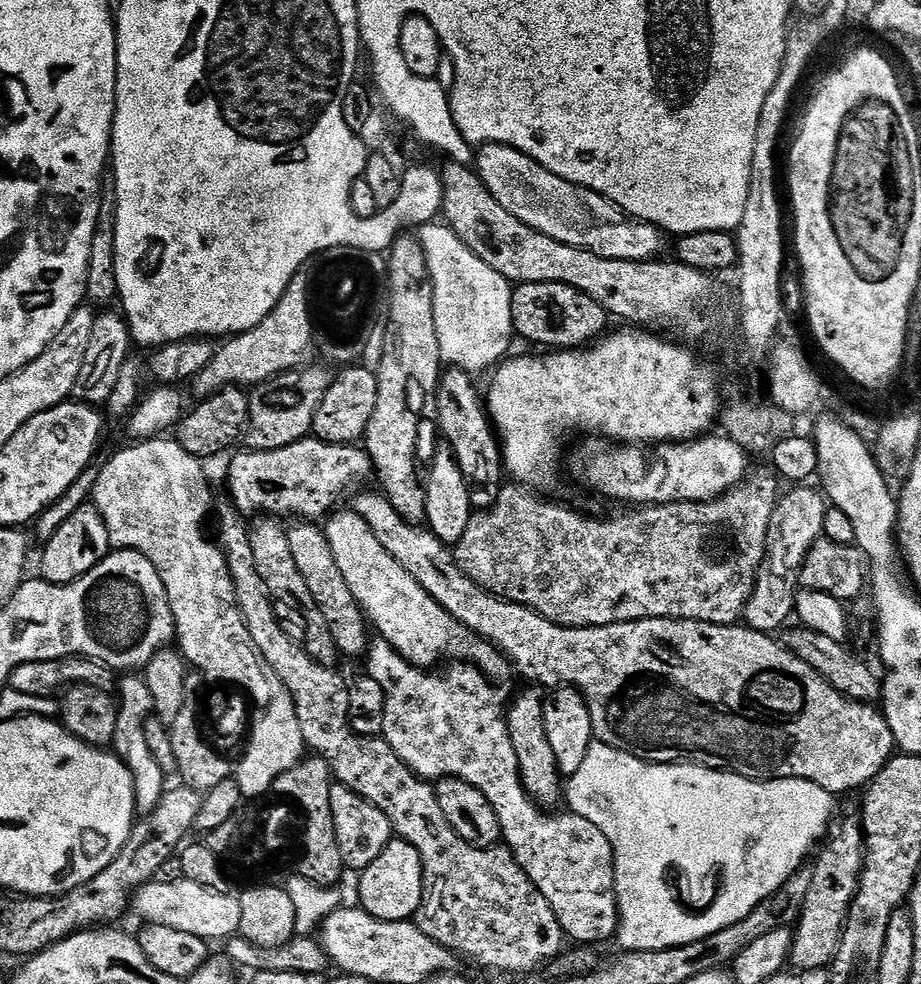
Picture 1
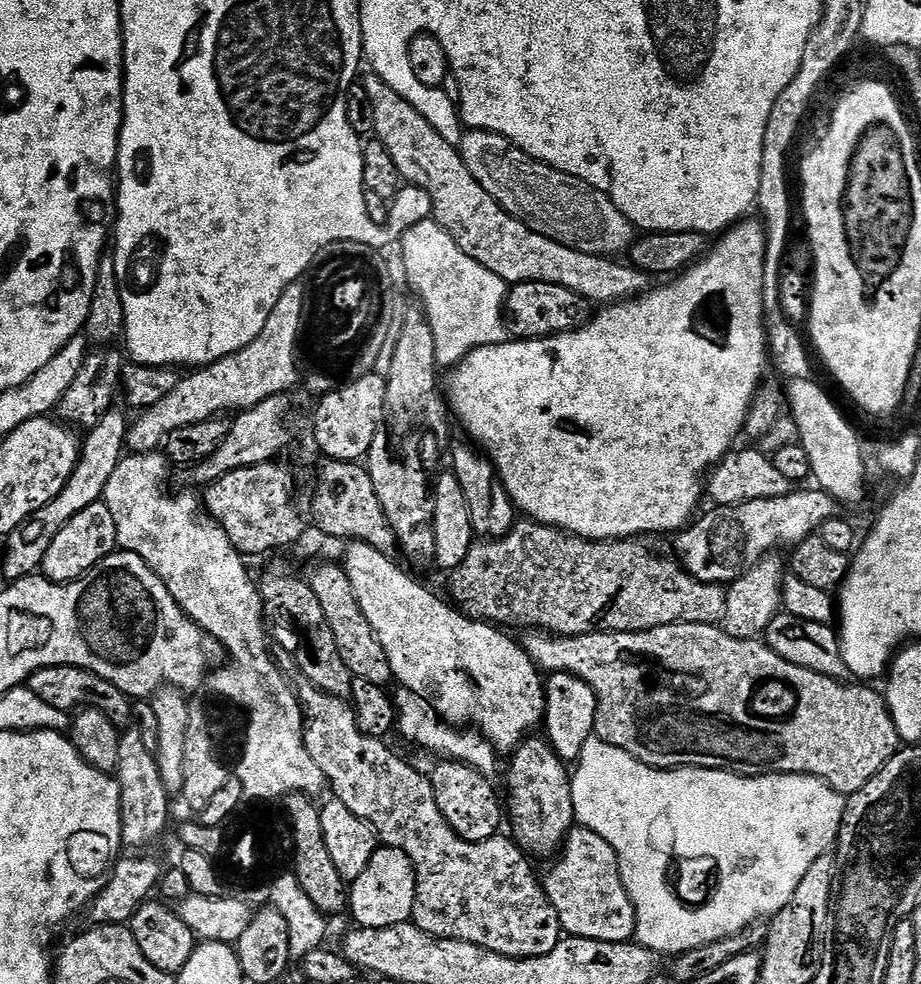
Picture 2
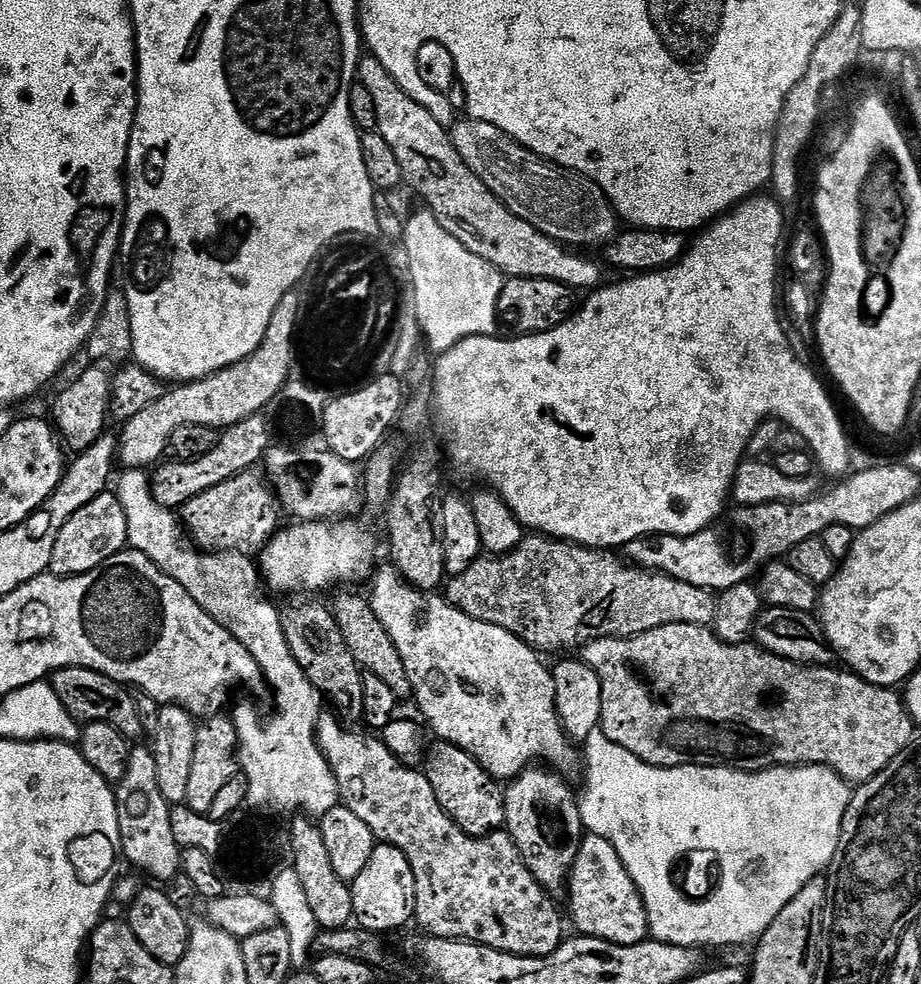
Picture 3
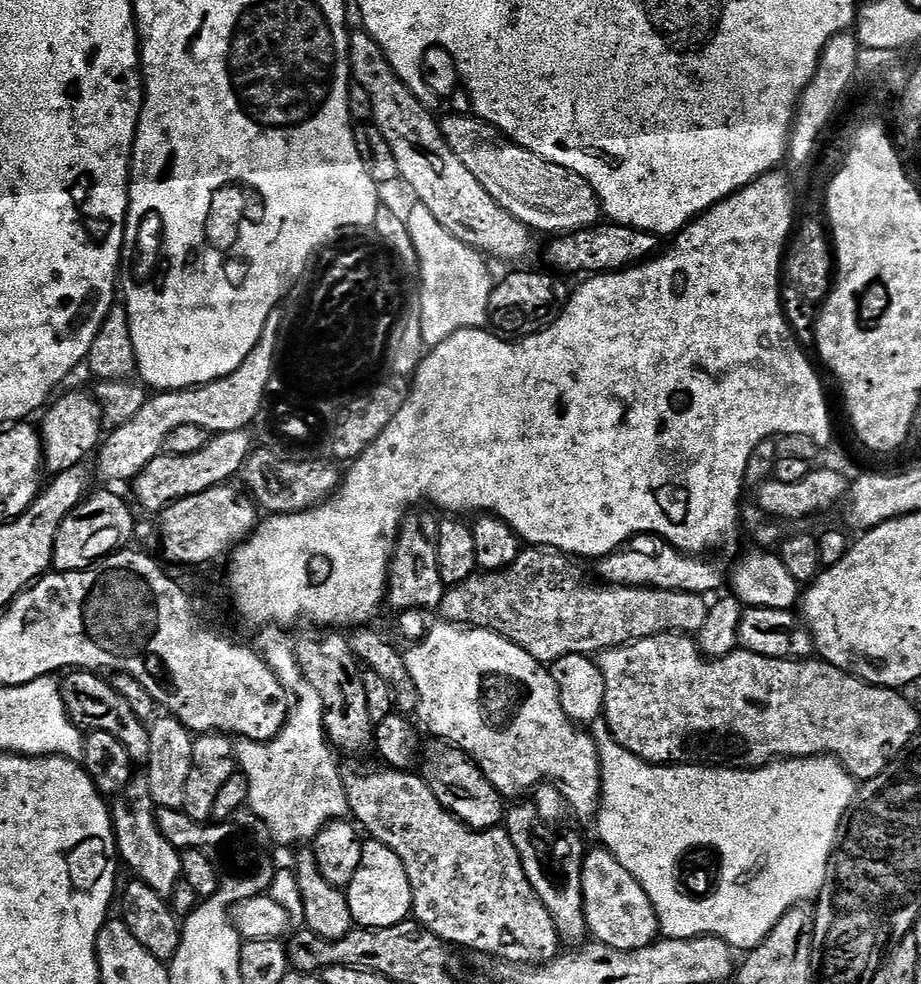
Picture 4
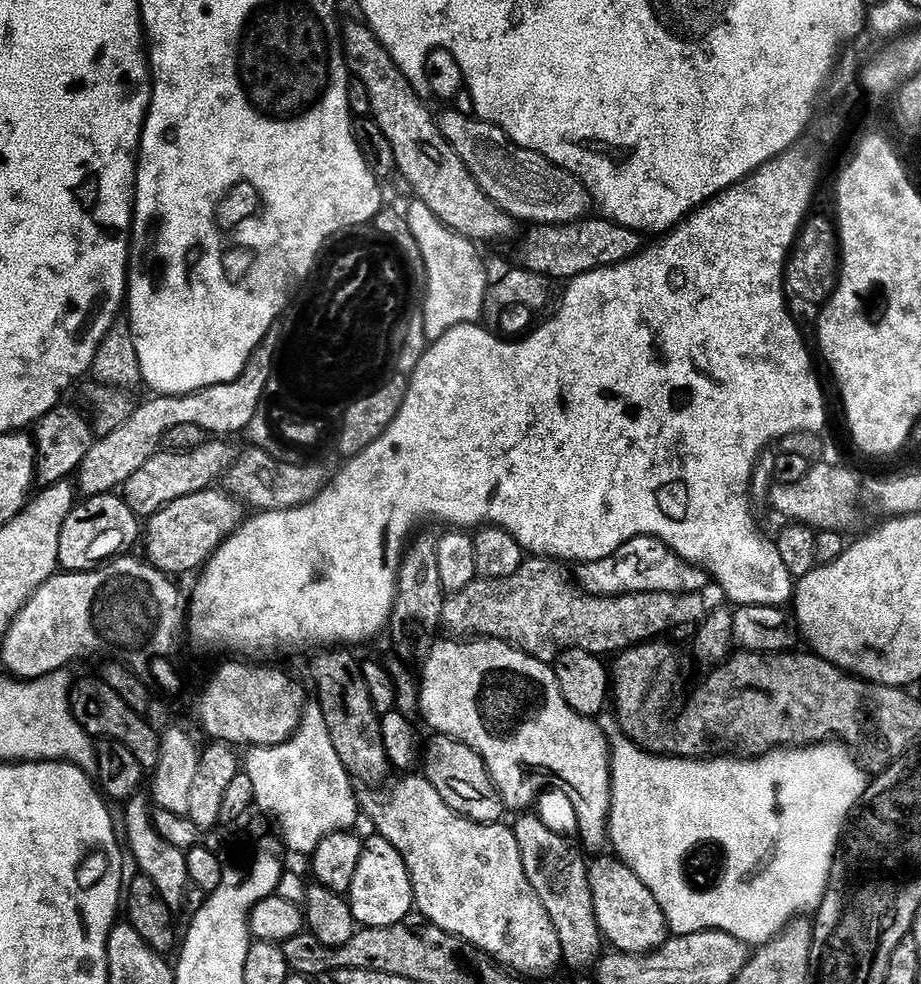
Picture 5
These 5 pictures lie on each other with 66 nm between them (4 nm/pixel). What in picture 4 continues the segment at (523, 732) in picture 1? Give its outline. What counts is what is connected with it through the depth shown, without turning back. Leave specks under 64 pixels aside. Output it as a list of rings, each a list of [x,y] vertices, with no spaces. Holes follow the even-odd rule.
[[[532,804],[507,809],[506,831],[510,842],[514,842],[518,850],[522,870],[530,886],[534,886],[534,894],[538,894],[542,906],[550,910],[550,918],[554,918],[561,945],[583,945],[590,936],[582,894],[582,866],[586,855],[583,842],[572,832],[559,832],[551,828]]]

